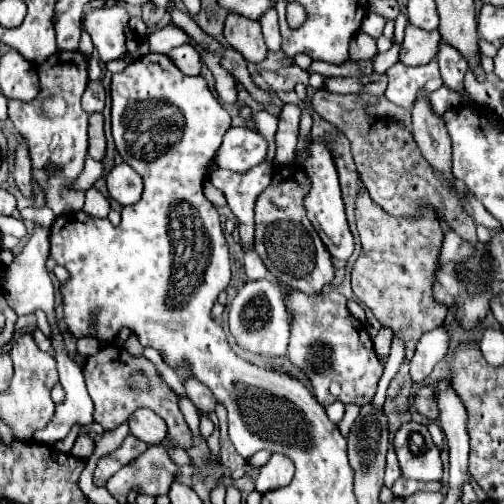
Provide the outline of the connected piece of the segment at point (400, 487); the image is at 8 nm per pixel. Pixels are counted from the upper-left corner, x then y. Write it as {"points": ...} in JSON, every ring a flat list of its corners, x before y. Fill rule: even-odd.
{"points":[[398,477,396,483,392,485,392,493,396,497,408,497,410,493,418,491,418,489,440,489,442,483,434,481,434,483,420,483,420,481,414,481,414,479,404,479,404,477]]}

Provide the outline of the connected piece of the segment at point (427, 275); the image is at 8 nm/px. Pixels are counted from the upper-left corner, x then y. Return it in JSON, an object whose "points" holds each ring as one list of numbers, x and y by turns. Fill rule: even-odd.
{"points":[[365,191,356,200,356,229,362,253,352,269,352,291,382,327,392,329,394,335,404,339,406,359,411,360,422,333,442,325,448,313,446,305,436,301,432,293,444,239,440,221,430,209,420,219,392,217,380,205,374,205]]}

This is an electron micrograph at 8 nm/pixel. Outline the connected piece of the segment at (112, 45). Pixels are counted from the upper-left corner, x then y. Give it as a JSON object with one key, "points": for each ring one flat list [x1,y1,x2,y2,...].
{"points":[[120,5,91,8,84,15,84,29,92,37,94,47,104,63,112,59,124,59,130,51,126,49,126,25,128,13]]}

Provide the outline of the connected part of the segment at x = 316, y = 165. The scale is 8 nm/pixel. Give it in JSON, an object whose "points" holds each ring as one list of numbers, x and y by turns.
{"points":[[312,141,310,143,310,159,306,163,302,163,302,169,312,179,312,187,310,187,308,195,304,197,306,215,308,215,310,223,314,225,314,229,318,231,318,235,320,235,322,243,326,245,330,257,346,261,354,251,354,239,352,239,352,233,348,229,346,215,344,215,344,203,342,203,342,197,340,197,338,173,336,173,332,155,328,153,328,149,324,147,322,141]]}

